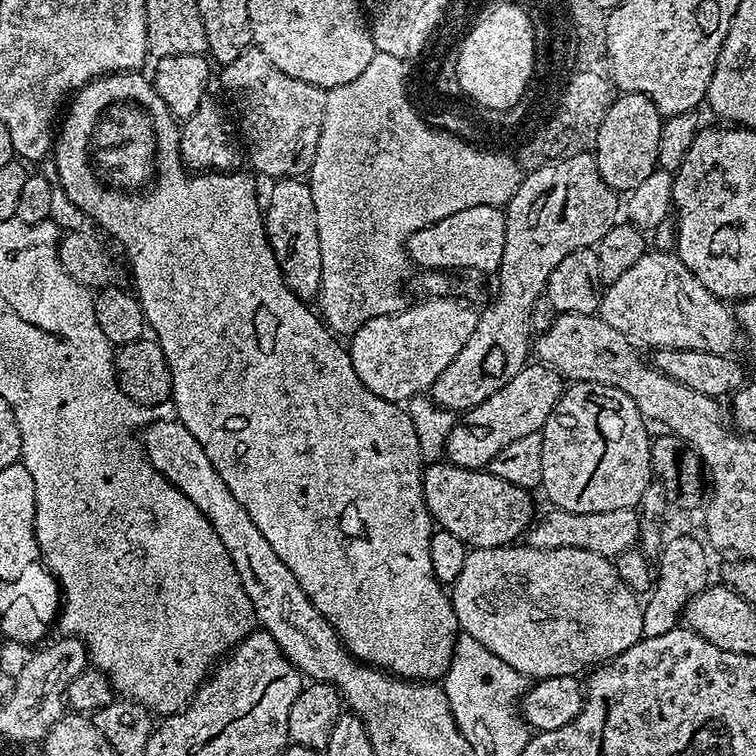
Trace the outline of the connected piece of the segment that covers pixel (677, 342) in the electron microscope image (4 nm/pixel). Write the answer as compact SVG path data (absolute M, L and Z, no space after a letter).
M647 251L622 277L607 285L598 314L630 340L656 350L702 350L729 355L740 340L733 311L698 282L679 256L669 251Z

